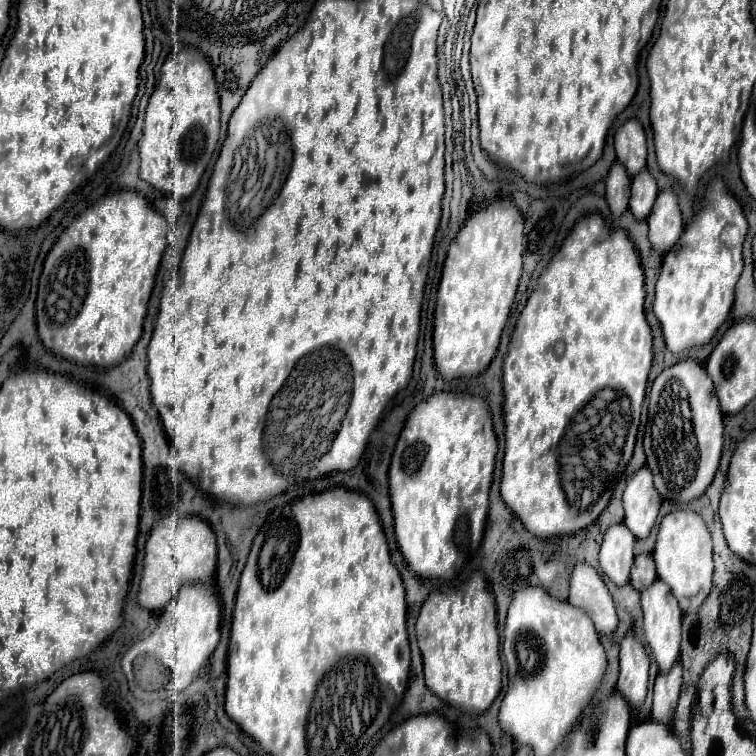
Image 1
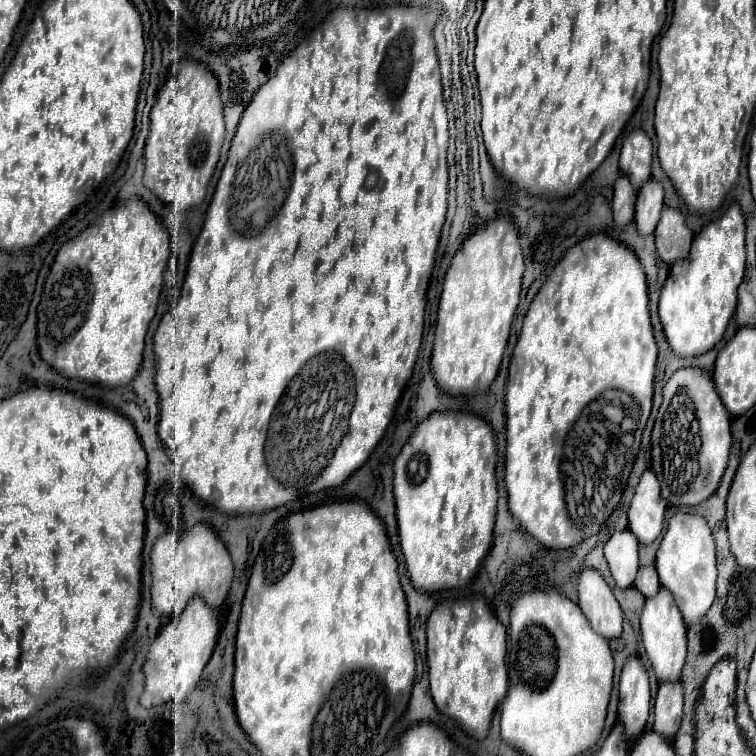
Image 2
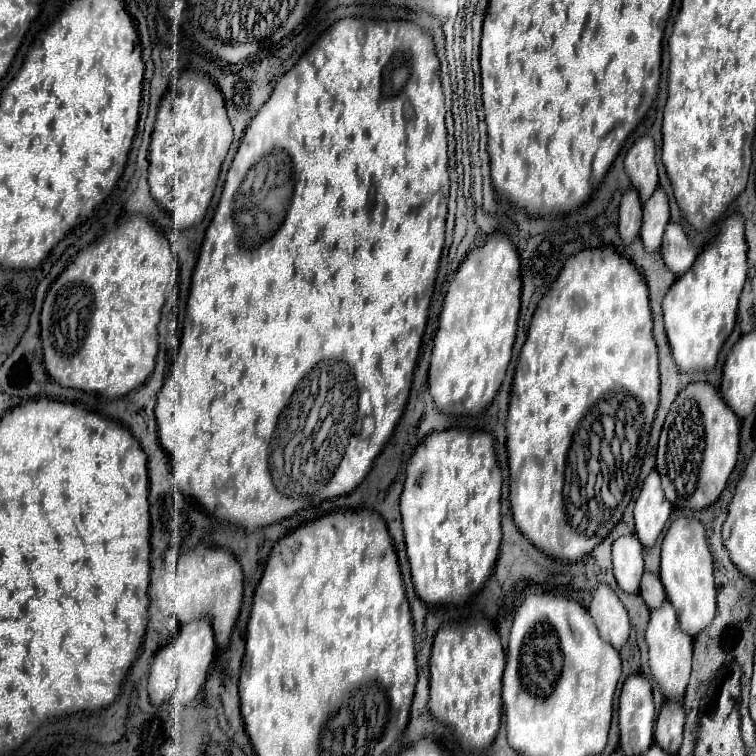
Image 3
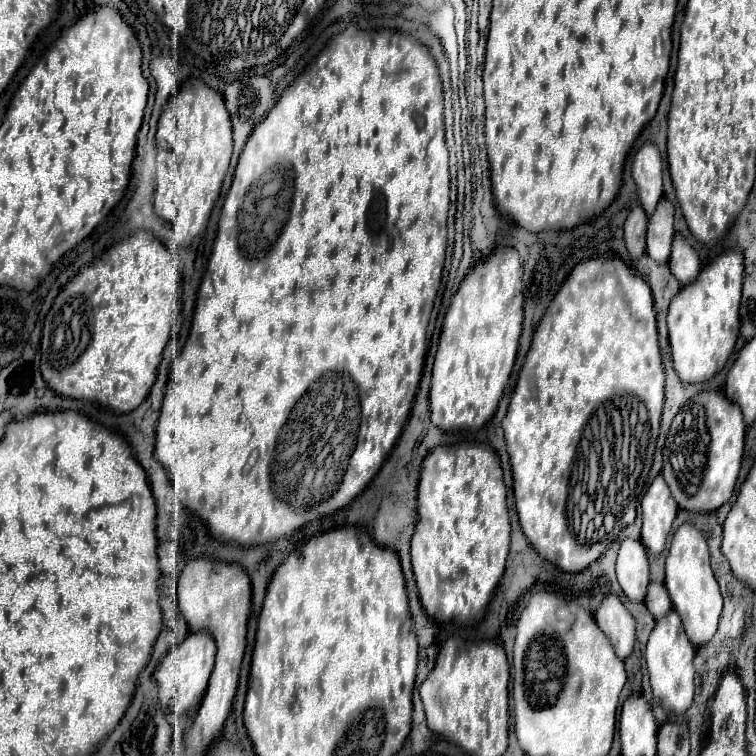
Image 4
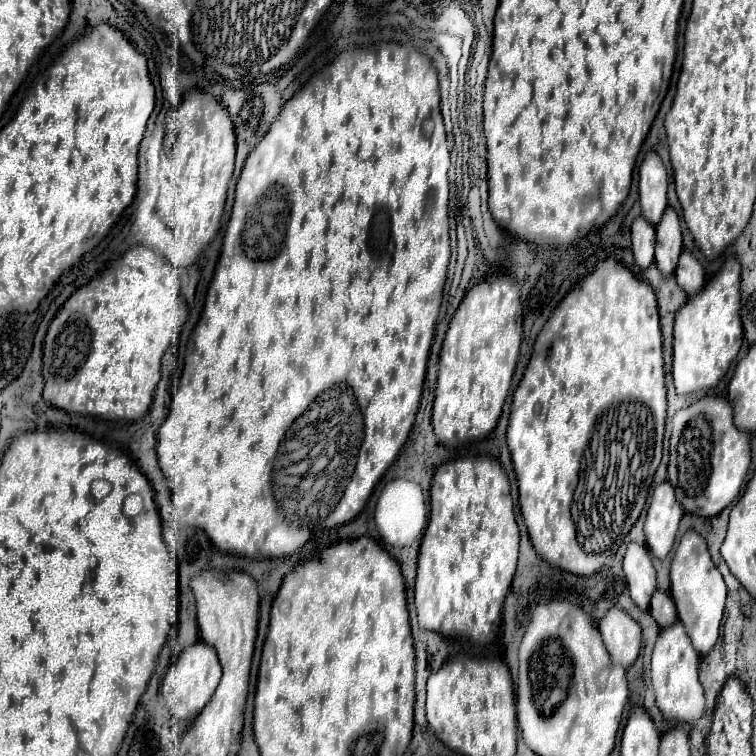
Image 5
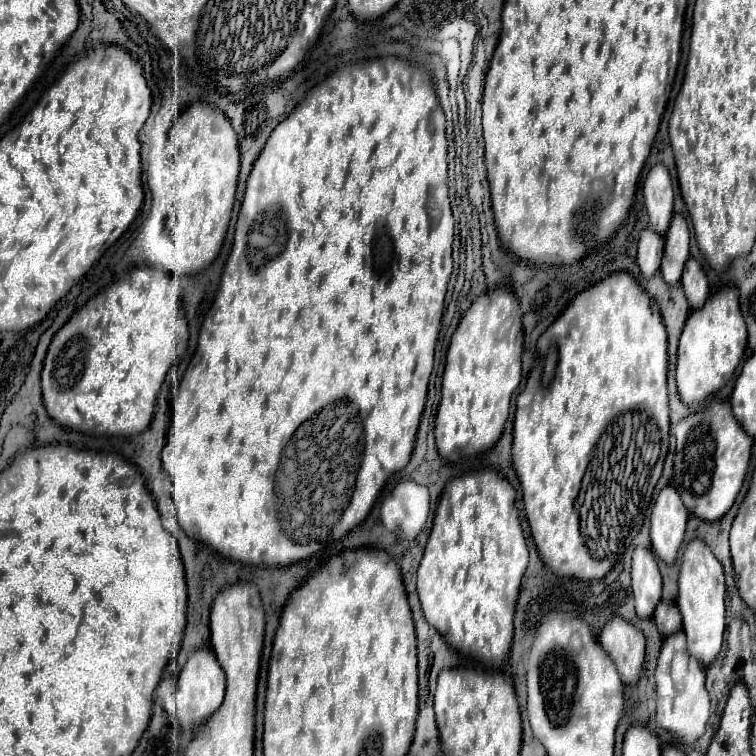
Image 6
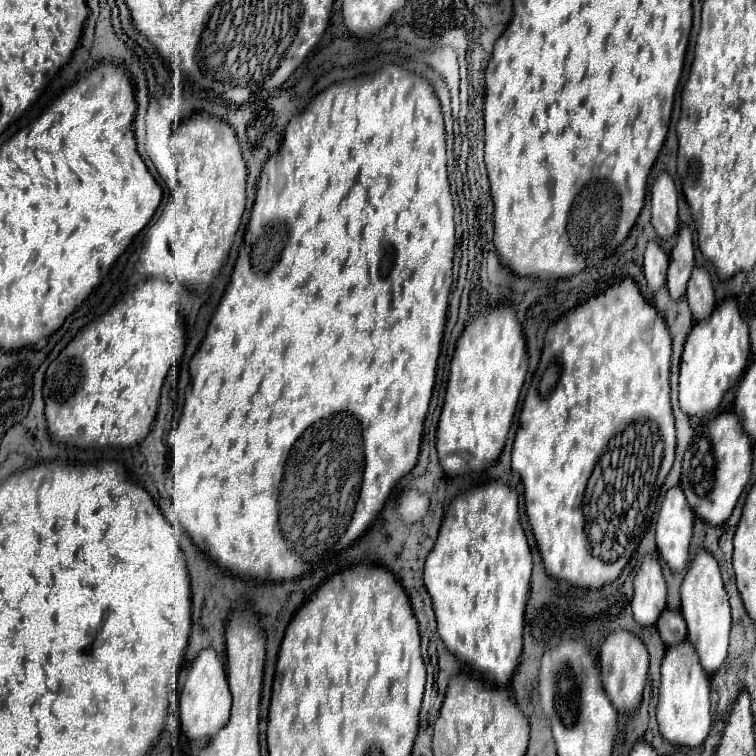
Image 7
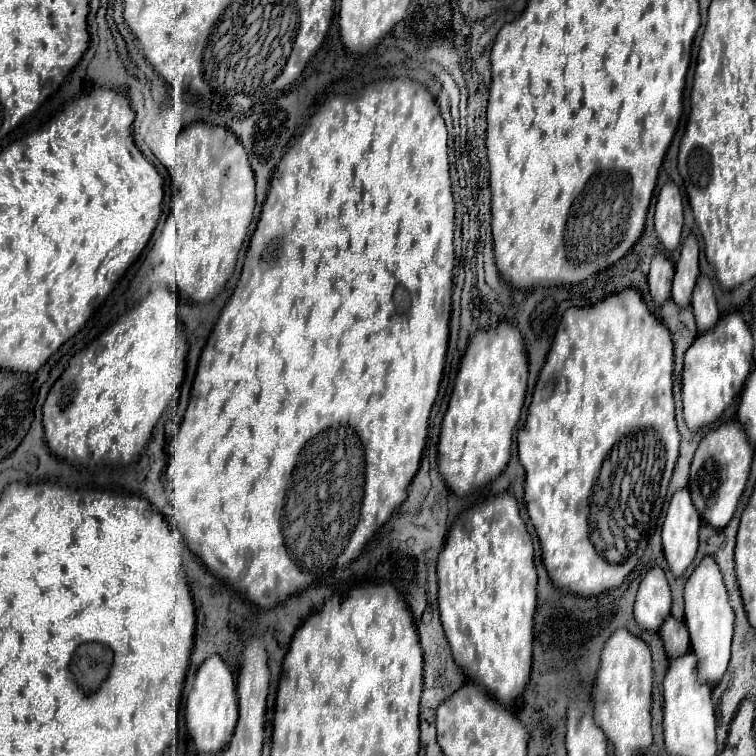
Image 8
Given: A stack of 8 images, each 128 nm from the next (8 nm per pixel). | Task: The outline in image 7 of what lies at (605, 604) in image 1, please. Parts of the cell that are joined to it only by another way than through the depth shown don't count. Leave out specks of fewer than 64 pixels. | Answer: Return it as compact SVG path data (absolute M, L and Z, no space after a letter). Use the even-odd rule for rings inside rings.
M614 630L606 636L604 644L600 646L600 666L602 666L604 690L612 698L612 704L616 706L616 710L632 714L642 700L642 690L644 690L646 676L648 676L646 646L642 644L638 636L634 636L628 630Z

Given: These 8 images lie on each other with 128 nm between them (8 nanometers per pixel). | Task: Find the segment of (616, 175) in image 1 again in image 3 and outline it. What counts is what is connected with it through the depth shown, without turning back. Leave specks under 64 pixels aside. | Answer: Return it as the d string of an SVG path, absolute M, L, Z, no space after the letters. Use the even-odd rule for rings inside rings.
M630 188L622 194L620 208L618 208L618 232L626 246L638 236L640 222L642 222L642 202L636 190Z

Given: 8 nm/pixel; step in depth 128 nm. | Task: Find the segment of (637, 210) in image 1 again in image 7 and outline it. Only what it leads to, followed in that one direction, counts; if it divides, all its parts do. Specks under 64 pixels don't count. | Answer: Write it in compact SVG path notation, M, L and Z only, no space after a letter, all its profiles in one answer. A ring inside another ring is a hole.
M682 224L678 230L676 246L670 252L670 266L668 266L668 278L666 278L666 288L672 300L684 296L692 268L694 268L692 232L688 230L686 224Z

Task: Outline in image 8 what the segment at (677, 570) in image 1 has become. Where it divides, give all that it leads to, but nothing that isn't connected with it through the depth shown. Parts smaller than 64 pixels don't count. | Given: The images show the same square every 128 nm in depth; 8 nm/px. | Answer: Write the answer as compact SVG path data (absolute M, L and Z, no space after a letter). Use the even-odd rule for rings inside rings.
M704 556L702 562L694 568L690 578L686 580L684 604L686 604L684 622L690 632L692 652L698 658L700 678L704 678L704 682L714 686L714 684L718 684L718 680L724 676L724 672L728 668L732 628L734 628L734 610L730 606L720 568L712 556Z

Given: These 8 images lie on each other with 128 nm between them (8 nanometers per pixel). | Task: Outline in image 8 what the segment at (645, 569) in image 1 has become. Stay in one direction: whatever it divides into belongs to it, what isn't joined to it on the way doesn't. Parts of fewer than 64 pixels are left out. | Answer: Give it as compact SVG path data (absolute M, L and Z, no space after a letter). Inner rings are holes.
M668 616L664 620L664 624L660 626L658 634L660 634L660 638L664 642L664 648L666 648L670 658L678 658L680 654L688 652L690 638L688 638L688 630L686 630L684 622L674 620L672 616Z

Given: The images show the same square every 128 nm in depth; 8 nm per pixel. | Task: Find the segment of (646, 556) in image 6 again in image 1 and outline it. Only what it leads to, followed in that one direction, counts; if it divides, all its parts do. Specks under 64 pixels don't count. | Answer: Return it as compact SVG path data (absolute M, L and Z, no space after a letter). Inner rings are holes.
M612 524L600 548L600 566L614 584L626 584L634 562L634 534L624 524Z

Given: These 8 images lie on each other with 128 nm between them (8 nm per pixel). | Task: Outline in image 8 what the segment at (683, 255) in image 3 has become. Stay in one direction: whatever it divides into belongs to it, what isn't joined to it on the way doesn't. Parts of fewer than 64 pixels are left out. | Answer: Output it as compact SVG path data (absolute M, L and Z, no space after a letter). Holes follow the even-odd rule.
M704 274L698 276L698 282L694 286L692 308L694 308L694 318L696 318L700 332L710 330L716 324L716 320L720 318L716 298L714 298L714 292L712 292L712 284Z

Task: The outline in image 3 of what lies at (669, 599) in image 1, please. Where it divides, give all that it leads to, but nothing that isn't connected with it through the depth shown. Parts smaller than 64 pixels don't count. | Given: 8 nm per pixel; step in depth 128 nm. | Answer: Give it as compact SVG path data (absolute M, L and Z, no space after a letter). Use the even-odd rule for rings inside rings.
M666 598L660 608L650 610L650 622L646 628L646 644L648 644L648 664L650 672L660 686L662 694L670 700L682 700L686 692L686 684L690 678L690 662L692 662L692 636L680 630L680 622L672 602Z

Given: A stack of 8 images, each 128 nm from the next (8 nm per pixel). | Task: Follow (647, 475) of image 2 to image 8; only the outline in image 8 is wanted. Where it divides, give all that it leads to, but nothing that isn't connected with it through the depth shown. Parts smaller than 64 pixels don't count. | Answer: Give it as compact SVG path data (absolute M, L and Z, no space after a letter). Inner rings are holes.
M686 488L674 492L664 524L662 524L662 548L668 560L670 572L678 578L692 564L698 550L700 514L692 506Z

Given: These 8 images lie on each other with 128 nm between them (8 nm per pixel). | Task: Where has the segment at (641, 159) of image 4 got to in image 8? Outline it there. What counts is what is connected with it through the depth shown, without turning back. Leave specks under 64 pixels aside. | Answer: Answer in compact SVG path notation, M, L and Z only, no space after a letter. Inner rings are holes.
M668 180L660 188L660 194L656 200L656 212L654 212L656 234L666 250L674 250L678 246L682 224L684 224L684 216L682 216L680 190L672 180Z

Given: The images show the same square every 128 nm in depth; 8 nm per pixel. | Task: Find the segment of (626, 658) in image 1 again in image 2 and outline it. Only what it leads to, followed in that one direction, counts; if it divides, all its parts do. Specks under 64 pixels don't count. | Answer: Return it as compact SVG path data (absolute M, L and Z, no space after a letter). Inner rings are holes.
M638 654L628 656L620 676L618 718L624 722L628 738L638 738L650 712L648 674Z

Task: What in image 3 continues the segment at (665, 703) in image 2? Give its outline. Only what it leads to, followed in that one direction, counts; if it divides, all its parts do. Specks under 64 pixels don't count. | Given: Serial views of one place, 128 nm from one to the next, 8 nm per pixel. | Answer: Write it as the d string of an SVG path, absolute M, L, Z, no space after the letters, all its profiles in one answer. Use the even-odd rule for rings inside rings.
M666 700L660 708L656 726L654 726L654 742L668 750L668 754L676 754L682 742L682 728L684 728L684 708L676 700Z

